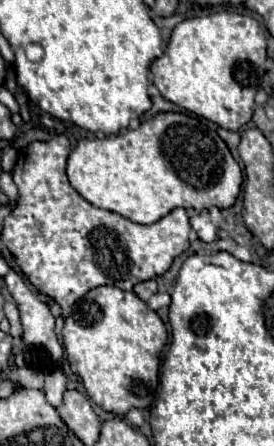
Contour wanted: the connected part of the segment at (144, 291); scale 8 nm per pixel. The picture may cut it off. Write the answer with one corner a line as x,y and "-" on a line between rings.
146,280
146,282
140,282
140,284
136,284
134,286
134,292
146,302
154,292
158,290
158,284
156,284
156,280

